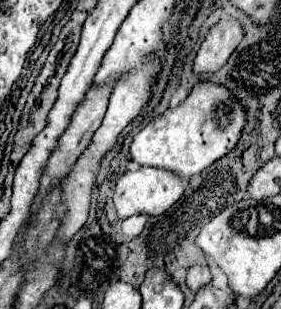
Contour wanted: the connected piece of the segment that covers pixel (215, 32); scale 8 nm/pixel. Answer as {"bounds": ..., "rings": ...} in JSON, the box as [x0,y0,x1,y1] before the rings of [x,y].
{"bounds":[194,18,244,72],"rings":[[[226,18],[224,22],[214,24],[194,58],[194,72],[216,72],[228,62],[242,38],[244,30],[236,18]]]}

